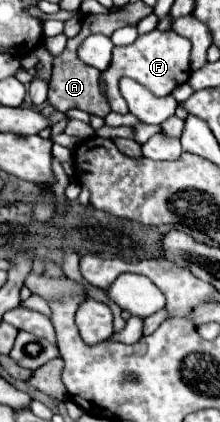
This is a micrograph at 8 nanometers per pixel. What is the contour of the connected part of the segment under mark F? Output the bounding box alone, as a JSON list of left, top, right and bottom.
[102,28,190,114]

